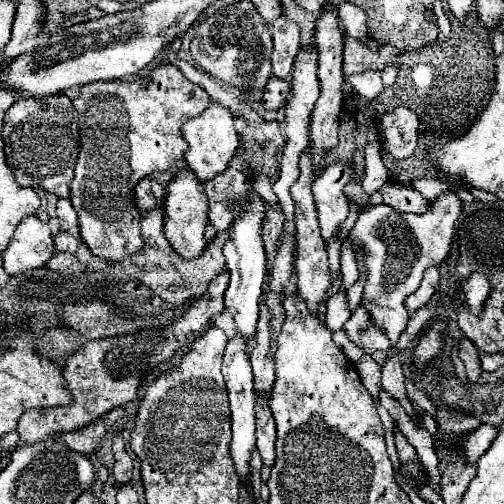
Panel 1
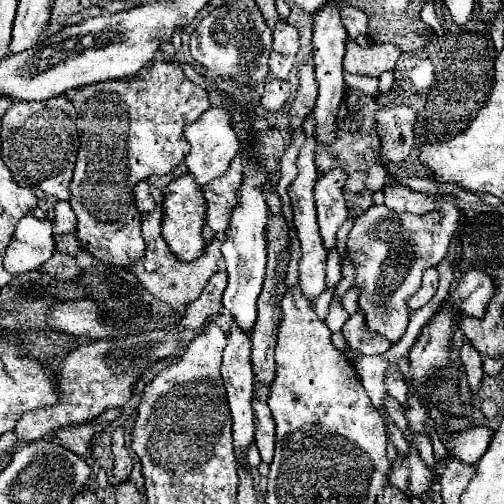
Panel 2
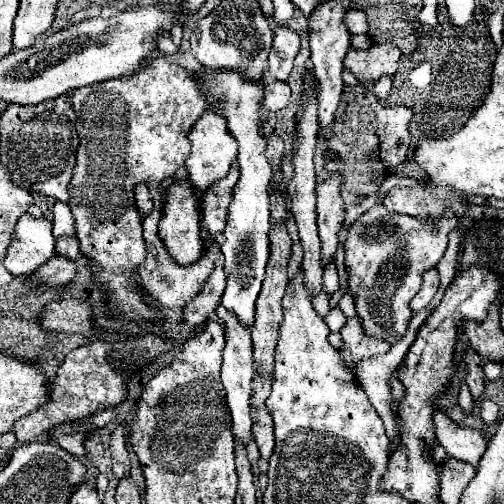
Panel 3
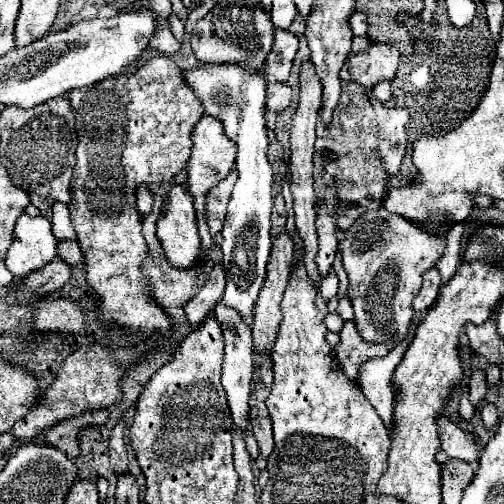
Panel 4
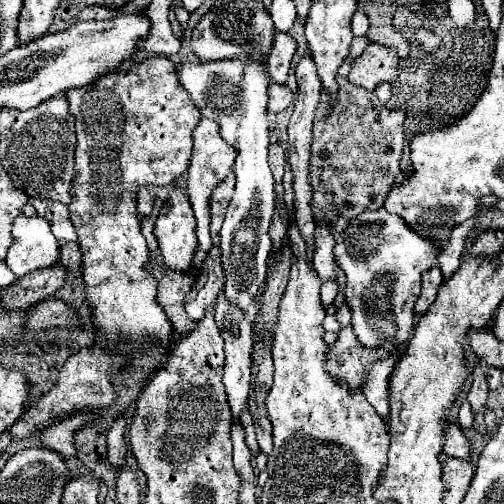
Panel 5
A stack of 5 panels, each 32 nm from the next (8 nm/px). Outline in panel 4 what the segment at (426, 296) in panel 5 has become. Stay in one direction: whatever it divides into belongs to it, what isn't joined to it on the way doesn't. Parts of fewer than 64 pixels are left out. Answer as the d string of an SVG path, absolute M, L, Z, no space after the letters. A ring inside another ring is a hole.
M436 268L432 270L426 270L424 272L424 284L422 284L422 290L418 292L418 296L412 300L412 308L414 312L420 312L420 310L426 310L432 306L436 294L440 290L440 274Z

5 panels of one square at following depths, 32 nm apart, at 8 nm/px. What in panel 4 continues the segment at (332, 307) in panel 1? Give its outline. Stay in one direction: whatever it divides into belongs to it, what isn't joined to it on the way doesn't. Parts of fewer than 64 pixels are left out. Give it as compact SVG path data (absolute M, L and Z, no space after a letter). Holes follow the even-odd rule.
M330 312L326 318L324 318L324 324L330 332L340 332L340 328L344 326L344 318L338 314L338 312Z

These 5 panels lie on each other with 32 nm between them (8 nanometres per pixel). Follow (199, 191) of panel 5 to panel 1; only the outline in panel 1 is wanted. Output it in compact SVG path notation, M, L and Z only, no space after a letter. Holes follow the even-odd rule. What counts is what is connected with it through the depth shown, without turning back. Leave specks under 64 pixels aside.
M210 102L208 108L200 116L186 120L182 126L182 136L190 146L184 154L184 158L186 158L188 166L194 170L196 178L200 178L200 182L206 182L212 176L216 176L218 172L222 172L228 166L230 158L234 156L234 150L240 144L238 132L234 128L234 116L230 114L230 110L226 106L222 106L218 102Z

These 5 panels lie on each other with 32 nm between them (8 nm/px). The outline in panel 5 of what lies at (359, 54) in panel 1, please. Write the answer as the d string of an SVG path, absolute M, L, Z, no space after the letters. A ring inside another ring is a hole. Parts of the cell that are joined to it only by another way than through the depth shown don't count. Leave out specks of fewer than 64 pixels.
M368 44L368 48L352 62L348 80L366 90L374 90L380 82L392 84L398 76L400 56L396 50L382 44Z

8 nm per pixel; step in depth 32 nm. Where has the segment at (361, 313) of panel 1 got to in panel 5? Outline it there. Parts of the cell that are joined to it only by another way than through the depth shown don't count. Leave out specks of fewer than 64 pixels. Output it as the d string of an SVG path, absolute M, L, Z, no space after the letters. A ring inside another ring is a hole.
M348 324L338 332L336 344L330 346L328 370L334 372L334 376L340 376L342 380L346 380L352 390L360 390L364 386L366 364L386 356L388 352L384 348L362 346L352 330L352 324Z

